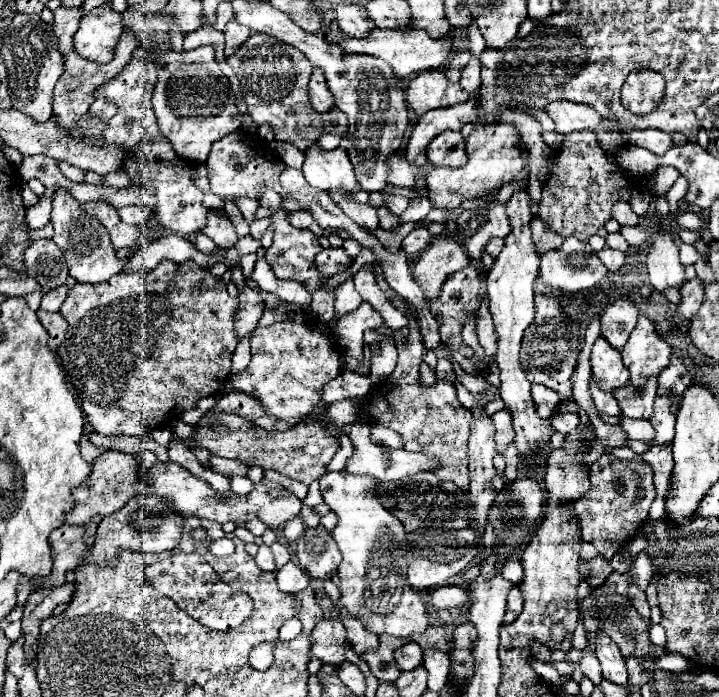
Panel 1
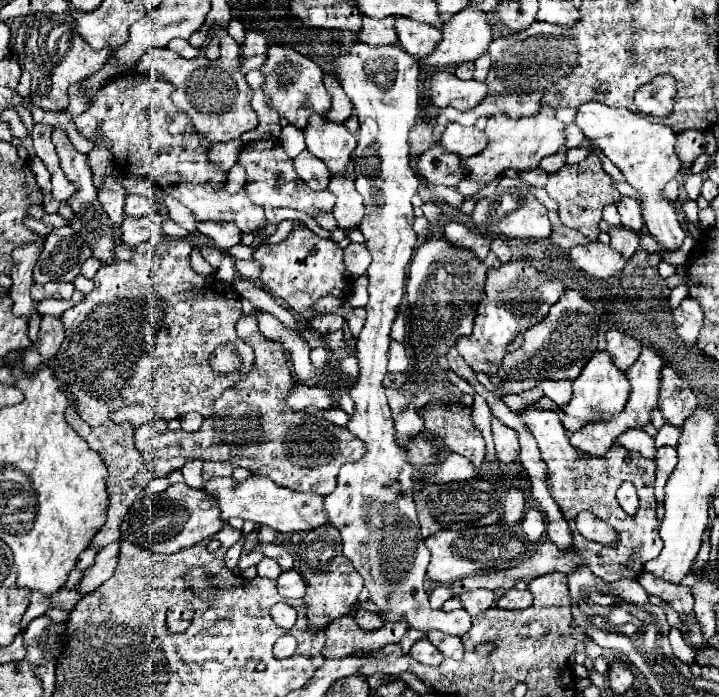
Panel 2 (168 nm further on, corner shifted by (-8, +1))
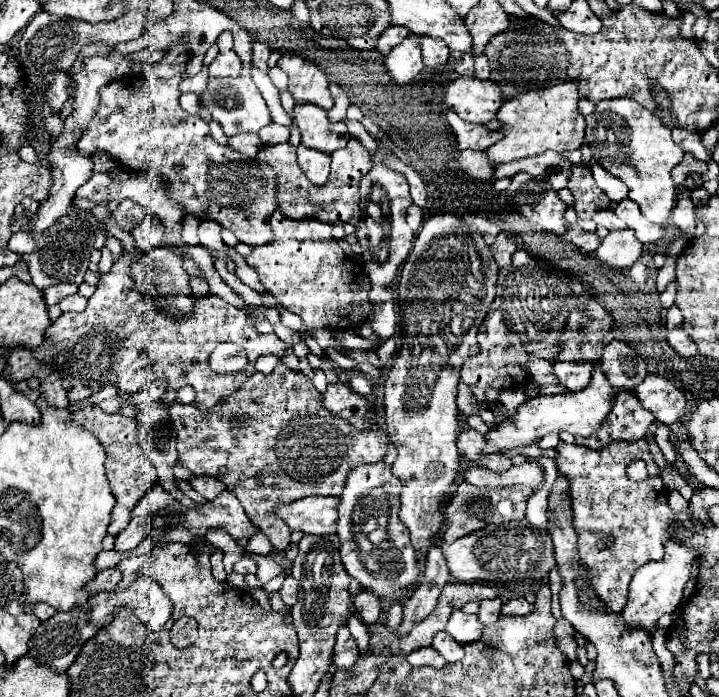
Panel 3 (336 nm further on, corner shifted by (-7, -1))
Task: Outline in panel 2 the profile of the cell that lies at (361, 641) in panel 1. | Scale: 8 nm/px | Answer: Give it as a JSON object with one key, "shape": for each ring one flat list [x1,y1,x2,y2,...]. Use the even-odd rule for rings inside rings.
{"shape":[[366,609,354,611,354,619,356,619,356,623,358,623,364,631,376,631,376,629,380,629,380,625,384,625,384,621,380,619,380,615,376,615,376,613,372,613,372,611,366,611]]}

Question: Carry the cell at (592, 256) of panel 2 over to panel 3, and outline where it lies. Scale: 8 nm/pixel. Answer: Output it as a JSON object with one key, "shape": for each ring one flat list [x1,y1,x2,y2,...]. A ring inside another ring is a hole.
{"shape":[[631,229,613,231,601,241,601,245,593,253,593,257,603,261,609,267,623,269,623,267,631,267,639,259,641,249,643,249,643,245,637,241,637,237,633,235]]}

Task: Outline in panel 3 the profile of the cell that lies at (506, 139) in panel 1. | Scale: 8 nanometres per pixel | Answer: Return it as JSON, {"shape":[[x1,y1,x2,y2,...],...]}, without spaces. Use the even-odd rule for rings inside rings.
{"shape":[[561,83,549,89,537,89,537,91,525,91,515,95,513,99,507,99,501,109,497,111,495,119,501,121,499,133,503,135,501,141,497,141,493,147,489,147,485,153,491,161,491,165,509,163,513,159,533,157,545,151,573,151,583,145,585,139,585,119,577,111,579,93,575,83]]}

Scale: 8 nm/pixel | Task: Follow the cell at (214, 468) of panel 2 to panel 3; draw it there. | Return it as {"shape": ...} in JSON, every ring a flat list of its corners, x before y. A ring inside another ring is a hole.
{"shape":[[193,477,191,487,205,499,215,499,215,495,225,489,223,481,219,481,217,477]]}

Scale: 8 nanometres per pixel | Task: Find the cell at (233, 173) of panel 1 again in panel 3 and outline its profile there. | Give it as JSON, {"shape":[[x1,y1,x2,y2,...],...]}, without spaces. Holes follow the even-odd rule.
{"shape":[[351,137,347,147,338,149,331,154,331,170,327,182,321,187,313,185,297,167,295,147,289,143,263,147,257,153,257,161,263,165,269,165,277,179,277,201,279,211,291,219,317,219,321,223,351,223,357,225,359,221,359,179,369,171,369,151,359,143,359,139]]}

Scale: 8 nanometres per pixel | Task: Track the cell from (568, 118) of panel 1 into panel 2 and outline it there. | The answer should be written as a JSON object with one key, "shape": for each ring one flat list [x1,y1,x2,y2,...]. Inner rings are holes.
{"shape":[[584,103,578,107,576,117,578,127,586,133,588,139,596,141,596,145,602,149,602,153,624,173,628,185,636,189,640,195,640,209,642,219,650,235,664,245,666,249,676,249,686,233,680,227,678,211,674,207,674,201,668,201,662,197,664,185,676,177,680,169,680,159,674,151,676,133,664,125,648,119,646,115,622,109,622,107,608,107,602,103]]}

